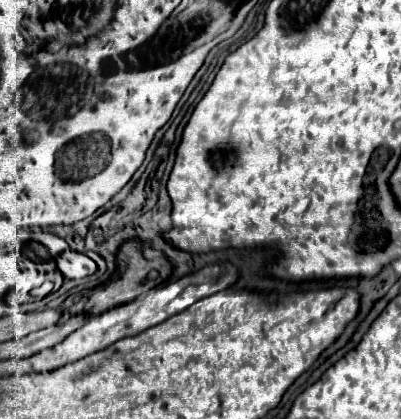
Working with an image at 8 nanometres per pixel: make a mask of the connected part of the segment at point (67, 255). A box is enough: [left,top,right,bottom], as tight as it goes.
[56,250,96,280]

